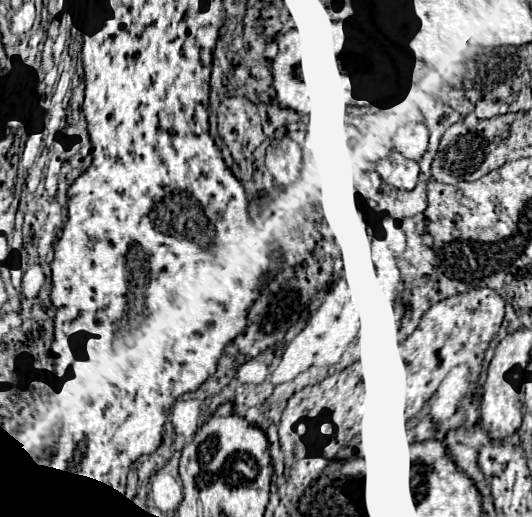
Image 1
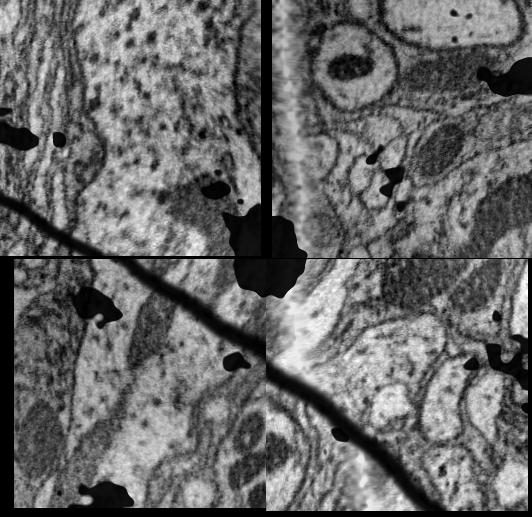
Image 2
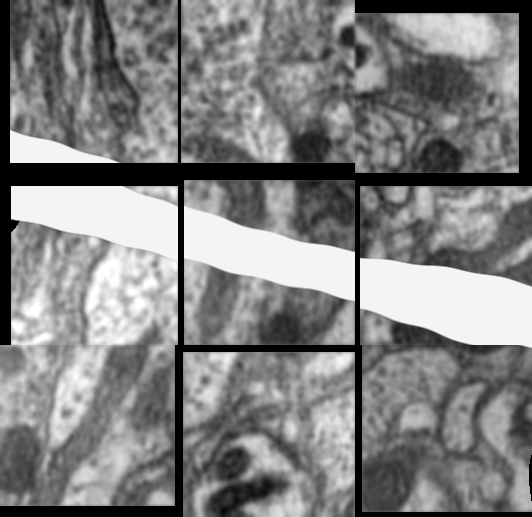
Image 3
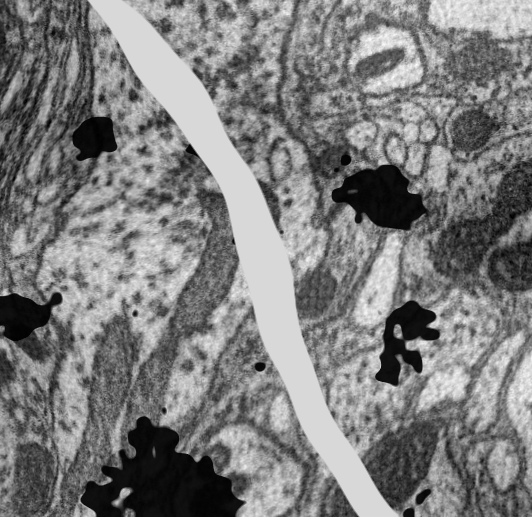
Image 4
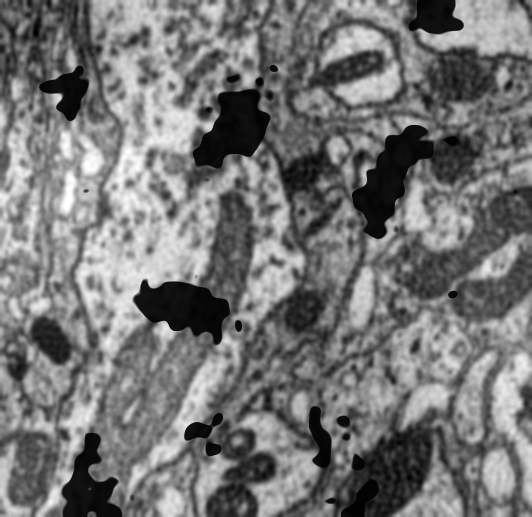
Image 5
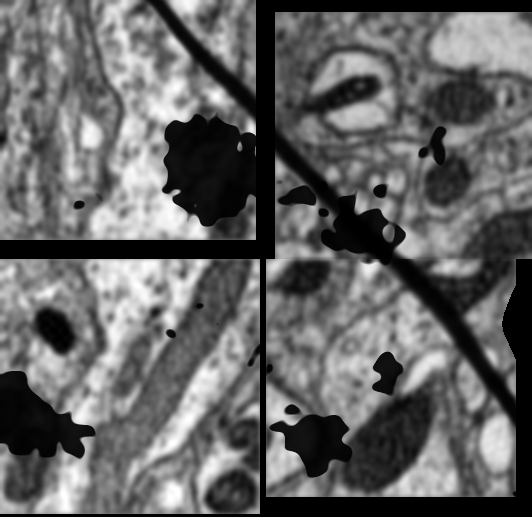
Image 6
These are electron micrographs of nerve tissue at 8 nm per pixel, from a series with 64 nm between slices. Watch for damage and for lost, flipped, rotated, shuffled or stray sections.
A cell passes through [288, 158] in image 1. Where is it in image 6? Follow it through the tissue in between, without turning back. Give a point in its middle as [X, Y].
[332, 176]

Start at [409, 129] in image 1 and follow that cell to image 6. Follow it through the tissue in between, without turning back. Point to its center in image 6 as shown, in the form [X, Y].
[395, 181]

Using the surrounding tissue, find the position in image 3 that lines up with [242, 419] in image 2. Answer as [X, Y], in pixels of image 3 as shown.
[221, 453]

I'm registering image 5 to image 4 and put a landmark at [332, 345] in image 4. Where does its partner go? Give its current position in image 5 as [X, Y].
[320, 356]

